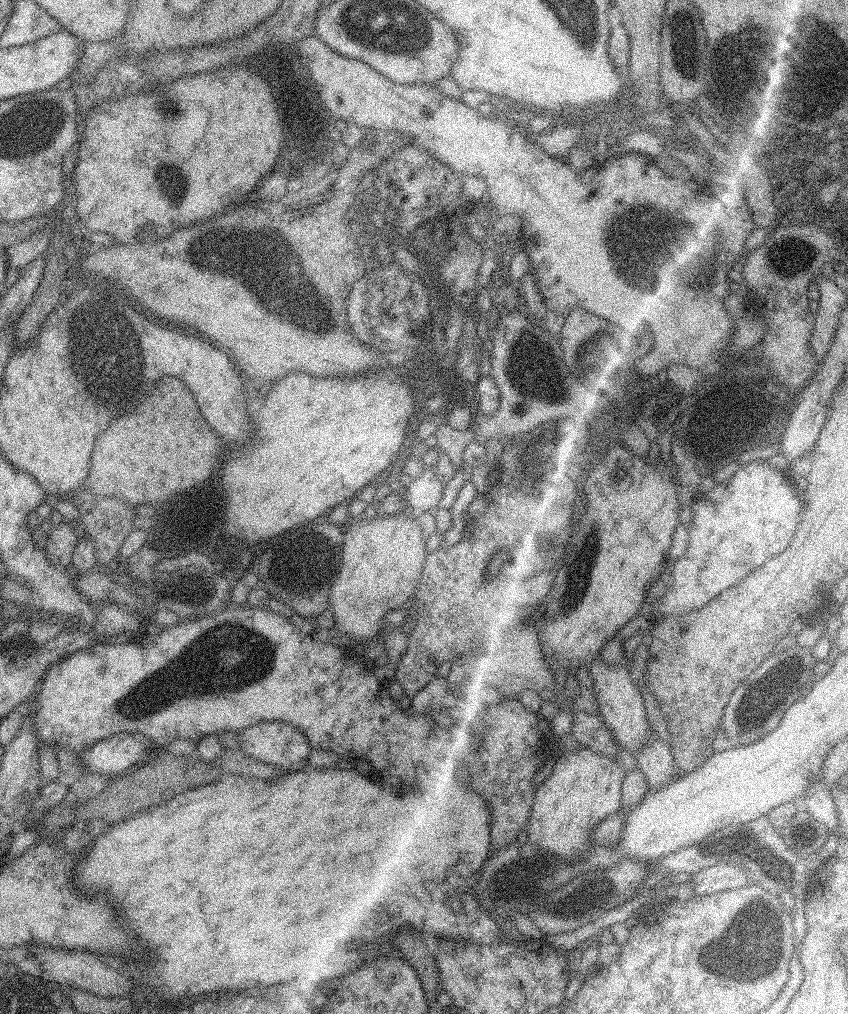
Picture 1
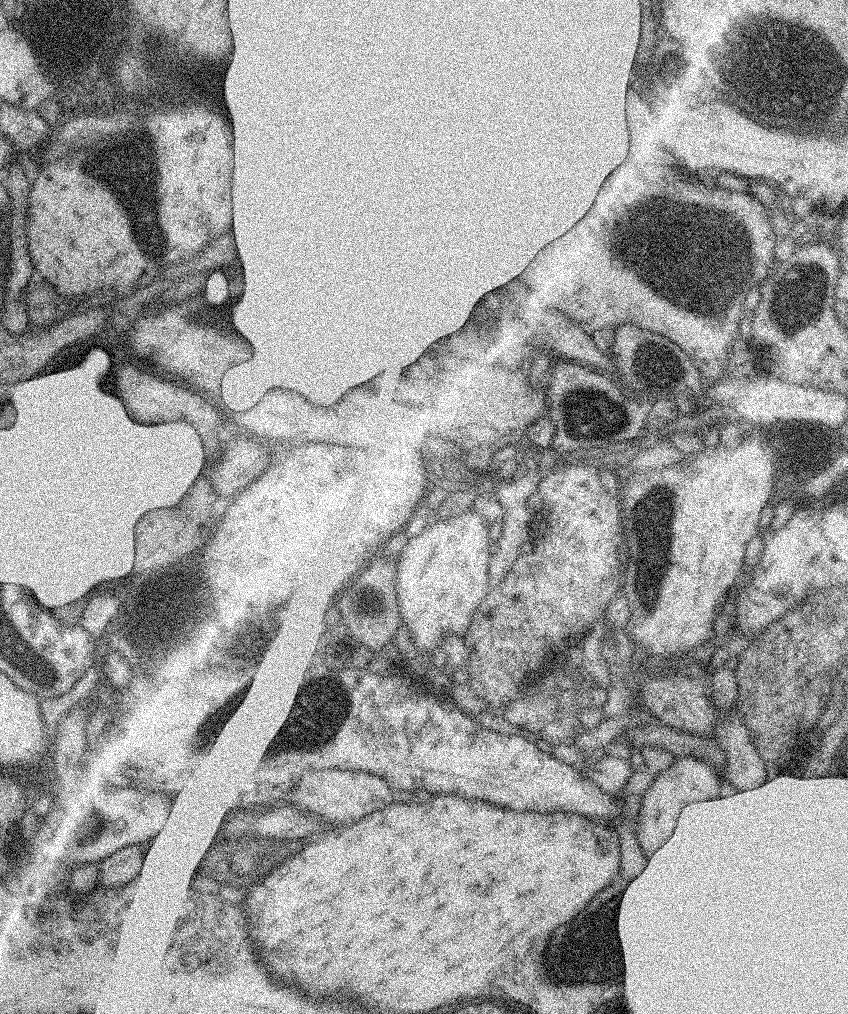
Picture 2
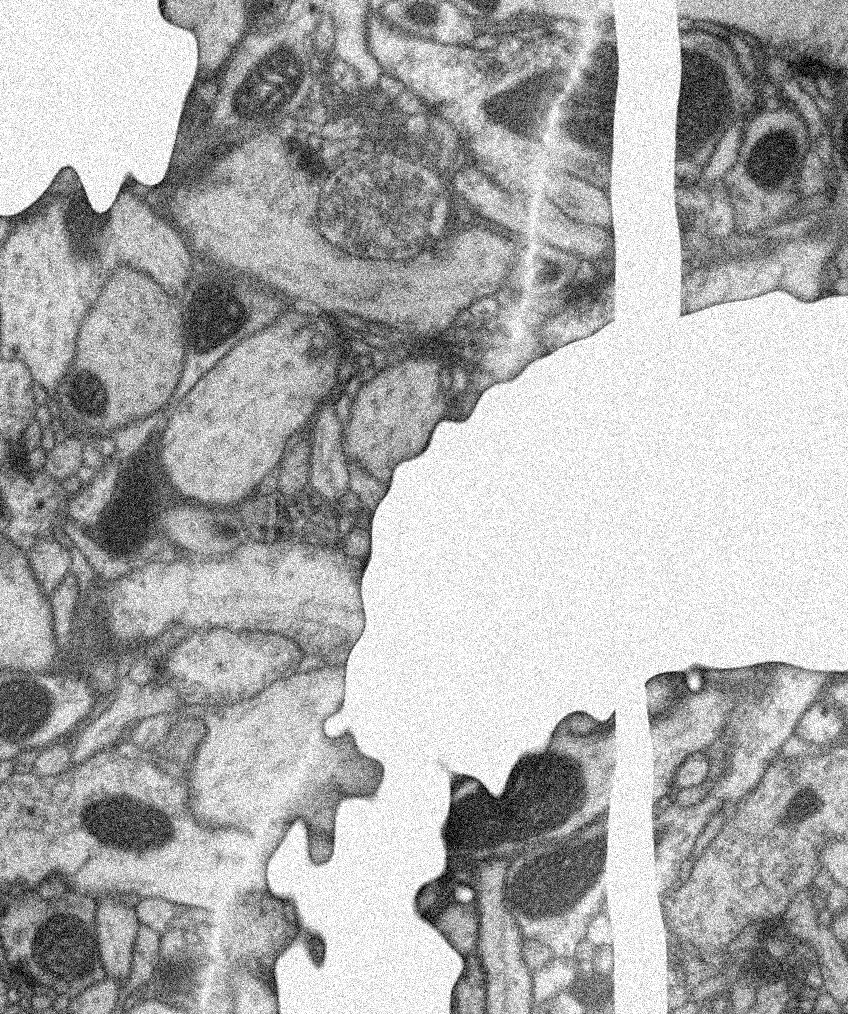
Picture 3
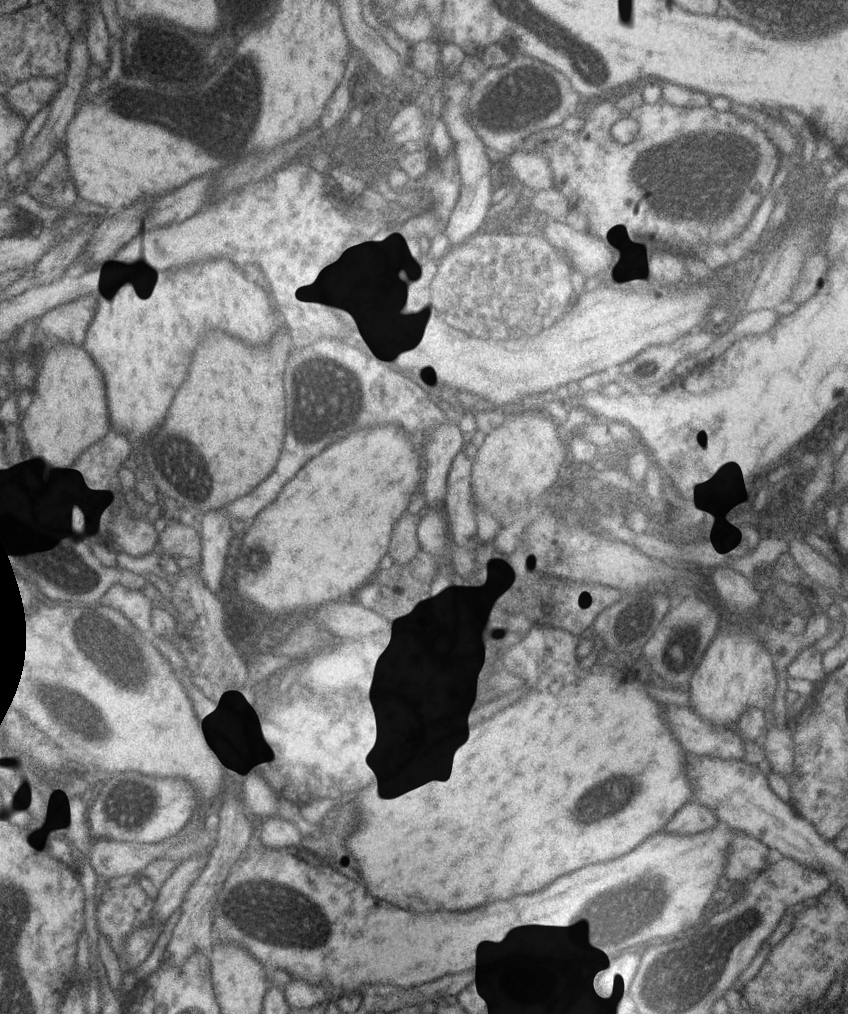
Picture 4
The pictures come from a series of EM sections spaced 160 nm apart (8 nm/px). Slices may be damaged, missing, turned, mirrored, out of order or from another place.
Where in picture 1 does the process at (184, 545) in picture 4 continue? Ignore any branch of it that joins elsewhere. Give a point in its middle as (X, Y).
(62, 542)

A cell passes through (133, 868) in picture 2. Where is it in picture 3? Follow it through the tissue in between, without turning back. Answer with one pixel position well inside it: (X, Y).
(54, 761)

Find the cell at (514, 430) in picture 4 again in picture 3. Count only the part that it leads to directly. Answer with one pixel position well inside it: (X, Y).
(391, 418)

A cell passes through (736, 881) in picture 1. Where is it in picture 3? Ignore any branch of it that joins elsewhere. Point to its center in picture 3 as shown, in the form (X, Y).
(823, 725)

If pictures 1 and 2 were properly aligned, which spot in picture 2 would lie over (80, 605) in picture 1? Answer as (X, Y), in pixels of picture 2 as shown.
(97, 679)

